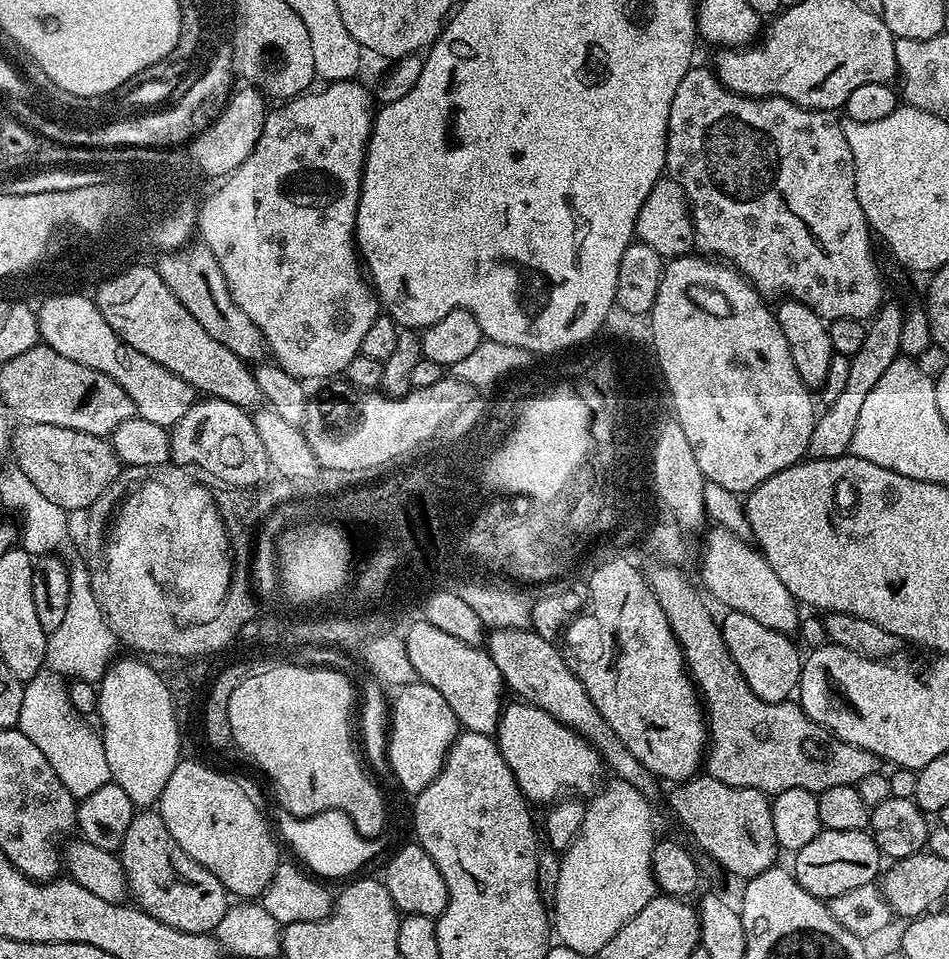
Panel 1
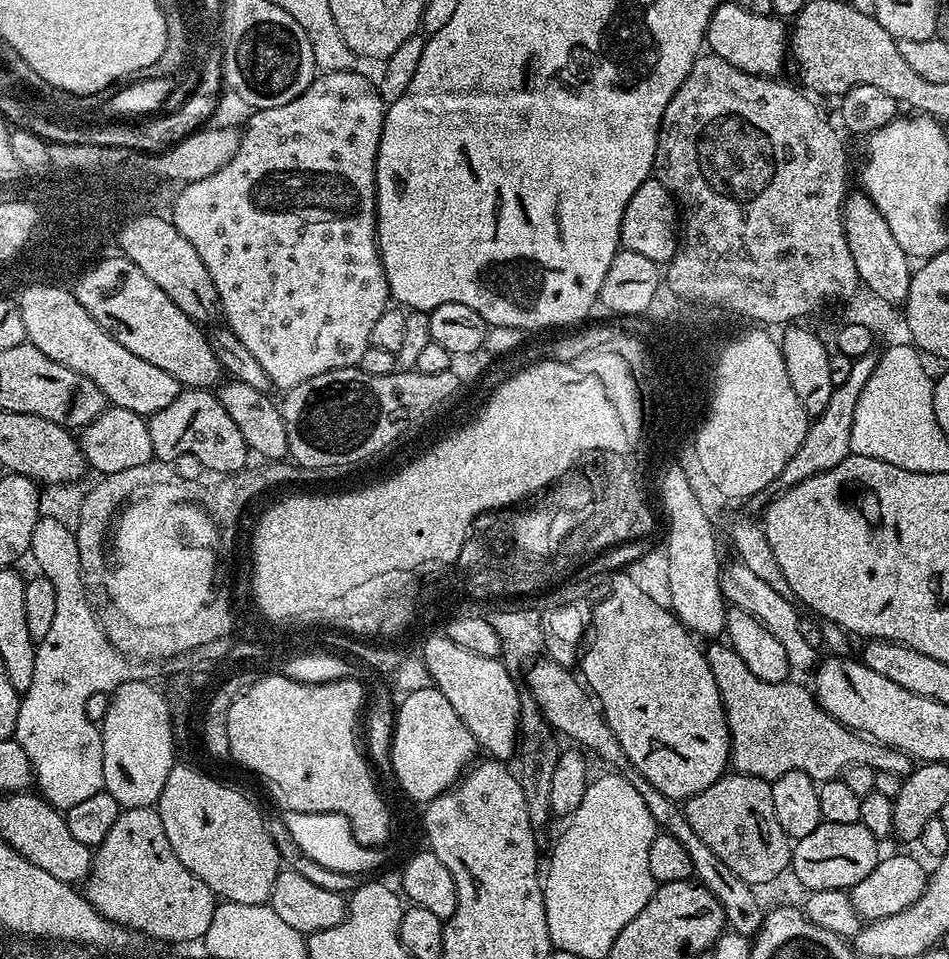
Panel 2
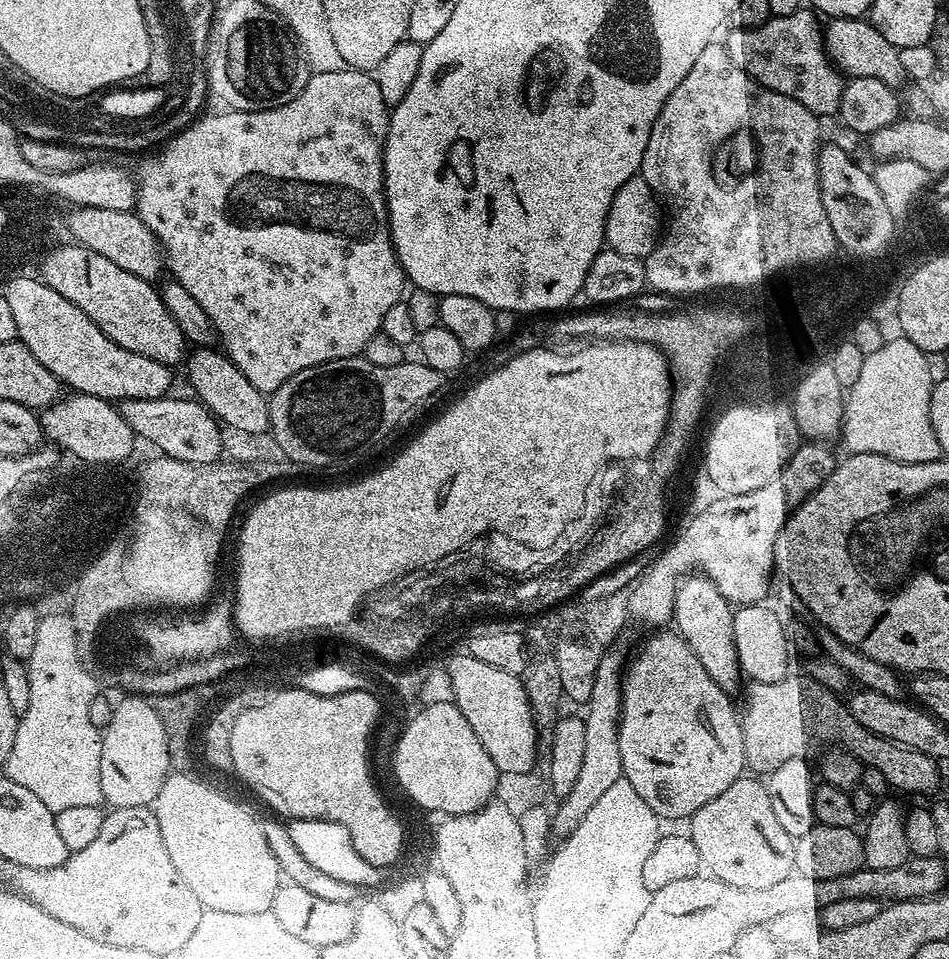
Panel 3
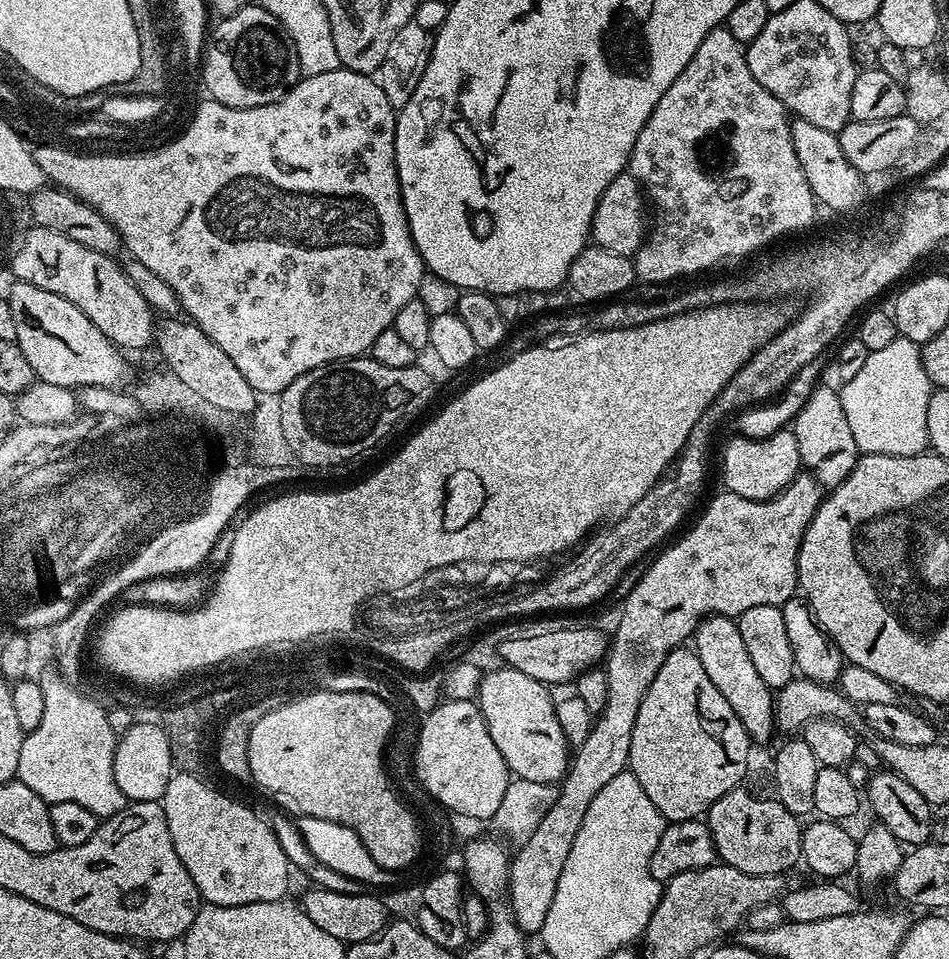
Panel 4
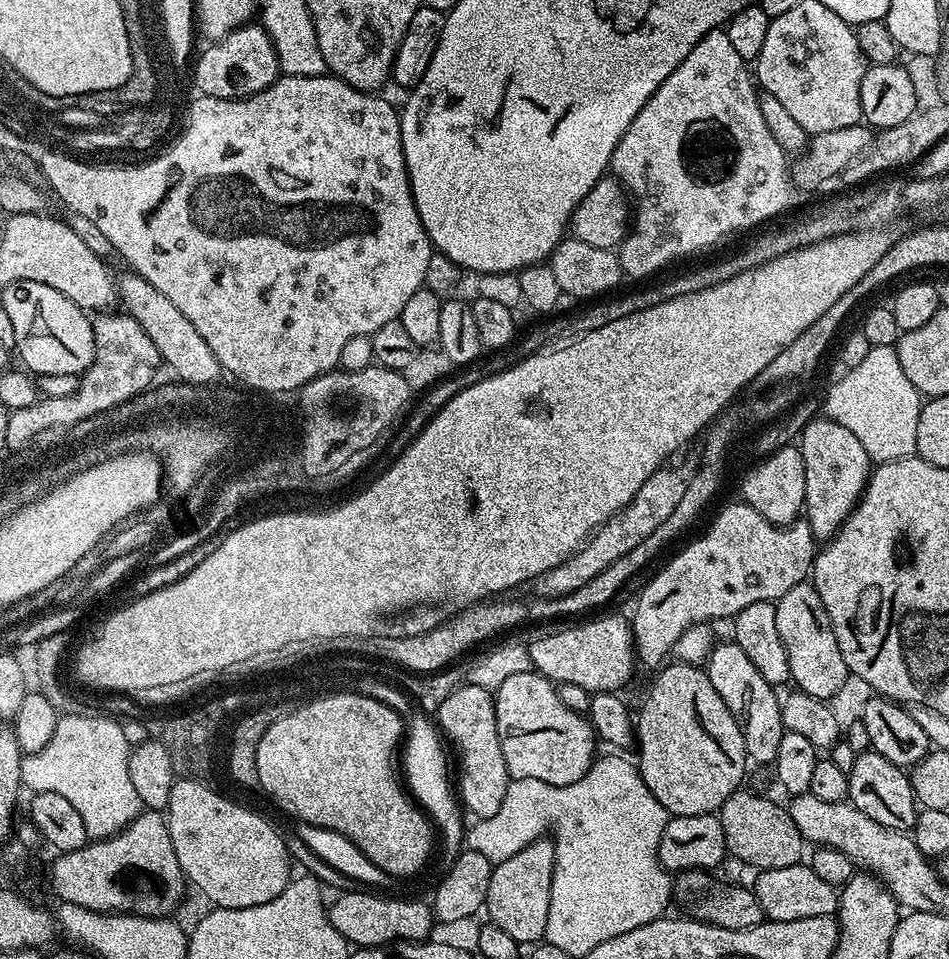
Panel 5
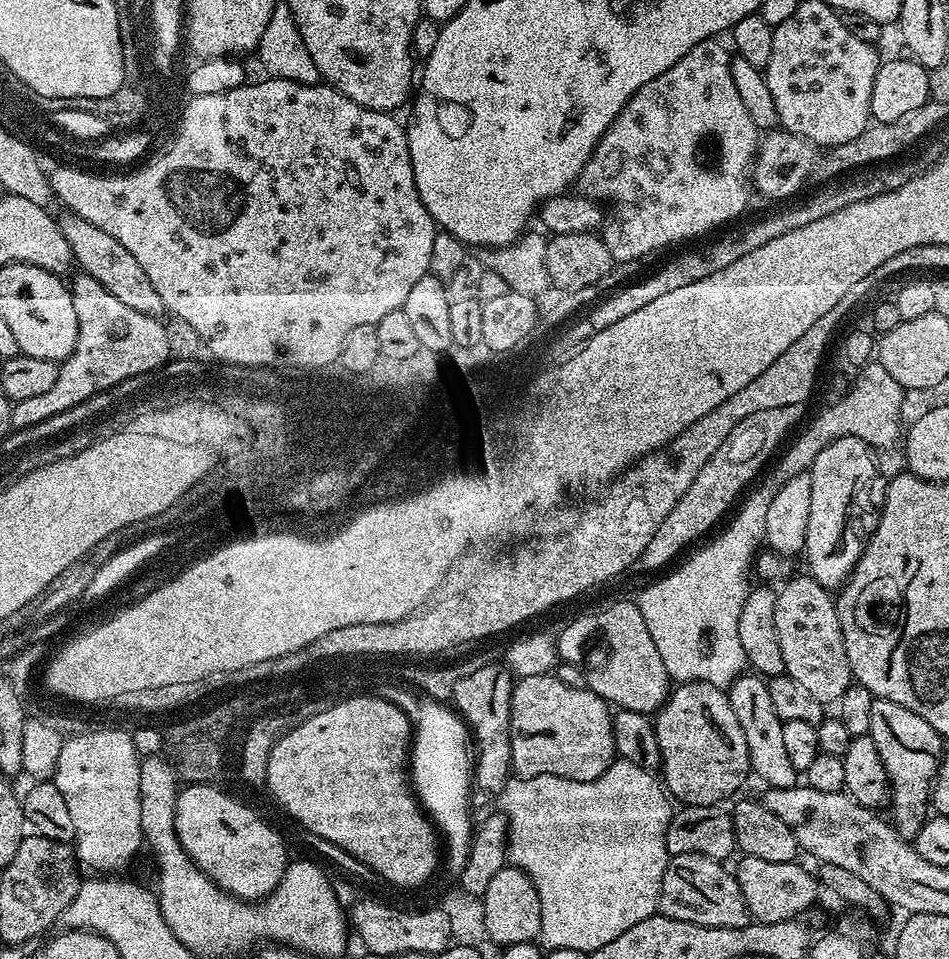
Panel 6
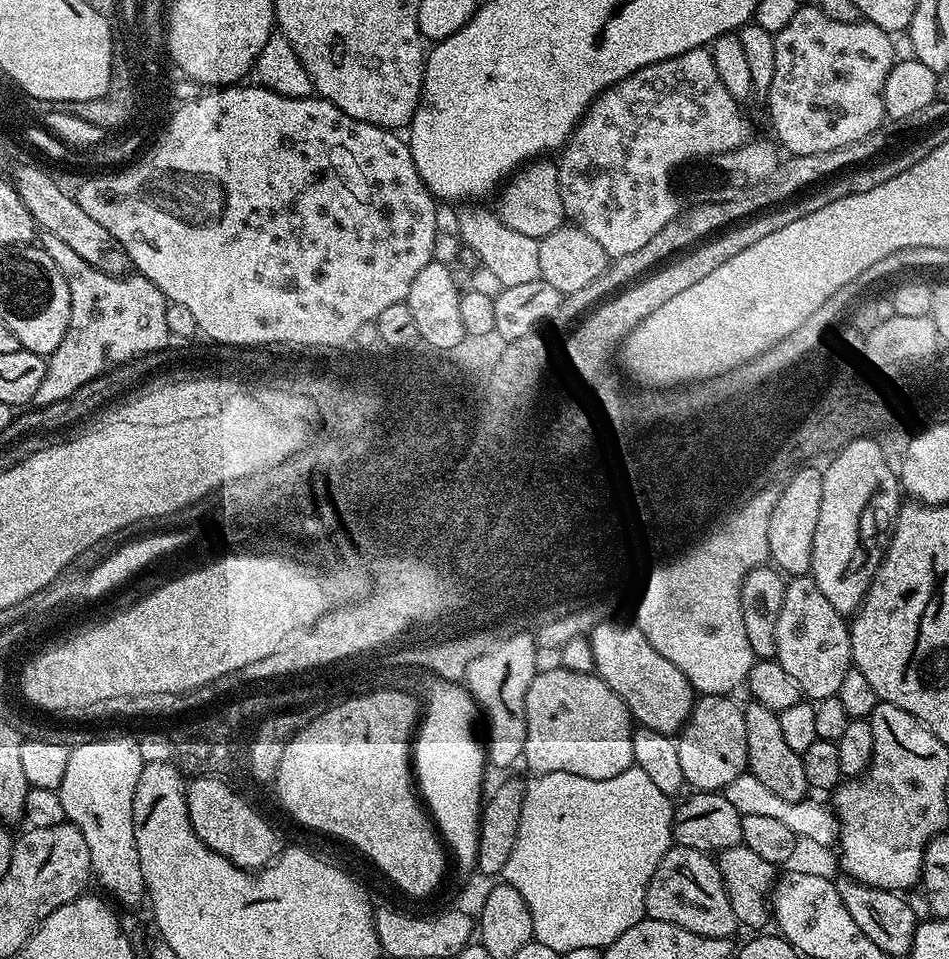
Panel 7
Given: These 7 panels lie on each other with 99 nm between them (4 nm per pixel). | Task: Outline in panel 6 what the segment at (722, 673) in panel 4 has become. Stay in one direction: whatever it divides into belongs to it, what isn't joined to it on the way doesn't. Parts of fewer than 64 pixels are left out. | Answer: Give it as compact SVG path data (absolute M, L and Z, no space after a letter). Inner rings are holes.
M742 674L726 691L730 706L734 706L738 726L742 726L742 734L746 734L748 767L754 776L765 780L768 788L797 787L798 773L796 767L790 763L782 738L784 721L778 718L774 705L770 703L770 690L765 677L759 674Z

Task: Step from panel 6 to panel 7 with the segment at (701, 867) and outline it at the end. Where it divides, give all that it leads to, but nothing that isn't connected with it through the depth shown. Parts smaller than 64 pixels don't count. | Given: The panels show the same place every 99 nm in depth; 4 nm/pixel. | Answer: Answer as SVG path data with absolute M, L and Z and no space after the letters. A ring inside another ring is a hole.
M676 844L668 849L651 875L644 910L651 920L671 922L703 937L729 939L738 928L715 859L693 847Z

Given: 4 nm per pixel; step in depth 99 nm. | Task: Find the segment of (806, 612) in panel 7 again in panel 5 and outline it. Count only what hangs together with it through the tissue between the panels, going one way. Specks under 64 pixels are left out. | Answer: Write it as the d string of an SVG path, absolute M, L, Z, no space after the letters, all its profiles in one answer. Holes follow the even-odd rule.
M811 582L799 584L794 586L794 590L786 590L775 605L774 622L778 622L778 638L782 638L782 646L786 646L791 683L814 698L831 701L832 696L838 695L844 683L850 680L850 673L846 658L842 658L842 650L838 650L838 638L834 638L834 630L830 626L826 606L822 606L822 598L818 598L818 590Z

